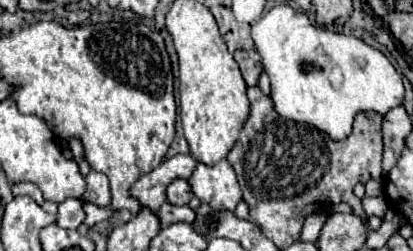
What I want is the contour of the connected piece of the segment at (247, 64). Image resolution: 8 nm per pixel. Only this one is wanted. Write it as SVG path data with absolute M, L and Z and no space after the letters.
M240 49L240 51L234 51L234 59L240 65L246 85L258 85L258 77L262 73L262 59L260 59L258 51L256 49L250 49L250 51Z

